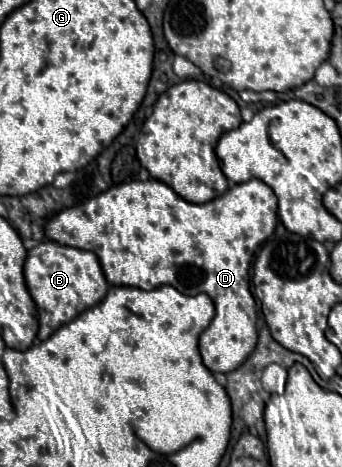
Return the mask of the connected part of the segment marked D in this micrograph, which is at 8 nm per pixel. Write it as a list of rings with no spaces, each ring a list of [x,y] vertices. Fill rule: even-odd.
[[[149,179],[121,183],[99,197],[57,213],[45,227],[49,239],[93,251],[111,285],[131,285],[139,289],[155,289],[159,285],[173,285],[185,295],[207,293],[217,309],[209,327],[199,337],[199,351],[203,363],[213,373],[229,373],[237,369],[255,349],[258,341],[257,308],[250,289],[251,261],[259,245],[275,231],[277,225],[277,197],[259,179],[233,185],[221,197],[209,203],[189,203],[179,197],[169,185]]]

